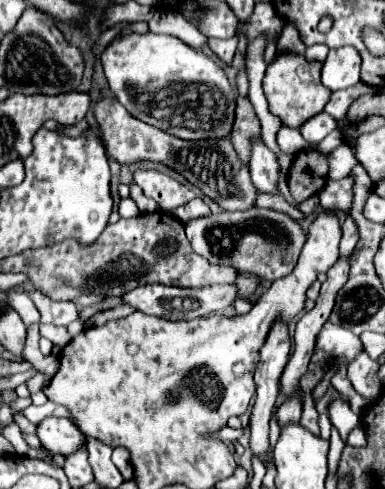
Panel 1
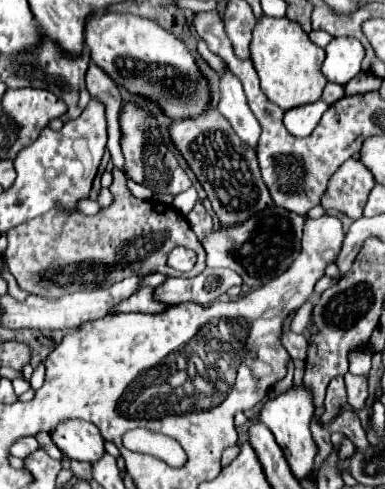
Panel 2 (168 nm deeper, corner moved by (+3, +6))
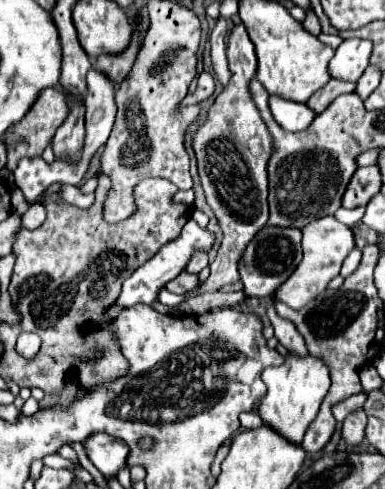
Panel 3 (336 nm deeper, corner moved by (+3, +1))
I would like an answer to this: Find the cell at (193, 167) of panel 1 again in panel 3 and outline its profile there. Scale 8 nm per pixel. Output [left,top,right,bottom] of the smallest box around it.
[185,23,271,297]

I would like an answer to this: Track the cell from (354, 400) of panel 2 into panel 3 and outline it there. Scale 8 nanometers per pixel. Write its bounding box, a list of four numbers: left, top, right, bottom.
[343,409,367,447]

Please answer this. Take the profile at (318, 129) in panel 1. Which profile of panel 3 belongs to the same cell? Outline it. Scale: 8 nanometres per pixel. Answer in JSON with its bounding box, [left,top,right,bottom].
[269,97,317,133]

